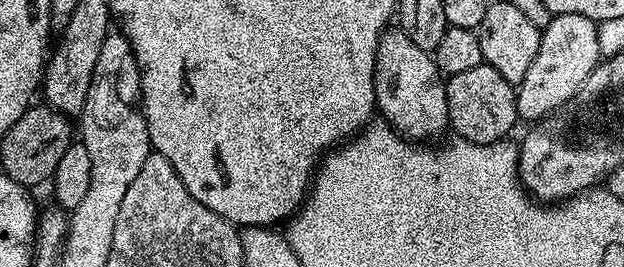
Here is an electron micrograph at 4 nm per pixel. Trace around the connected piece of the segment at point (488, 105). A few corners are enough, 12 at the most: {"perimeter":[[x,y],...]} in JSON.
{"perimeter":[[482,64],[445,81],[449,125],[494,145],[518,124],[517,90]]}

